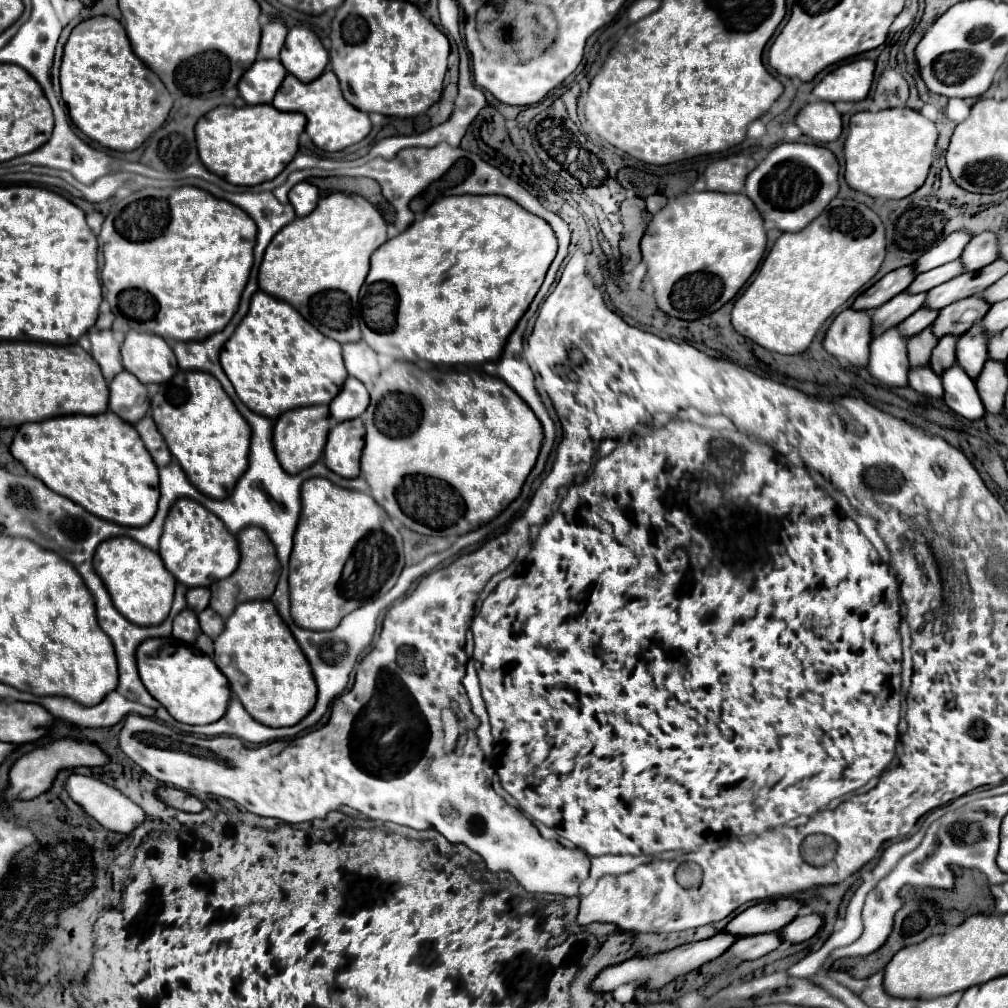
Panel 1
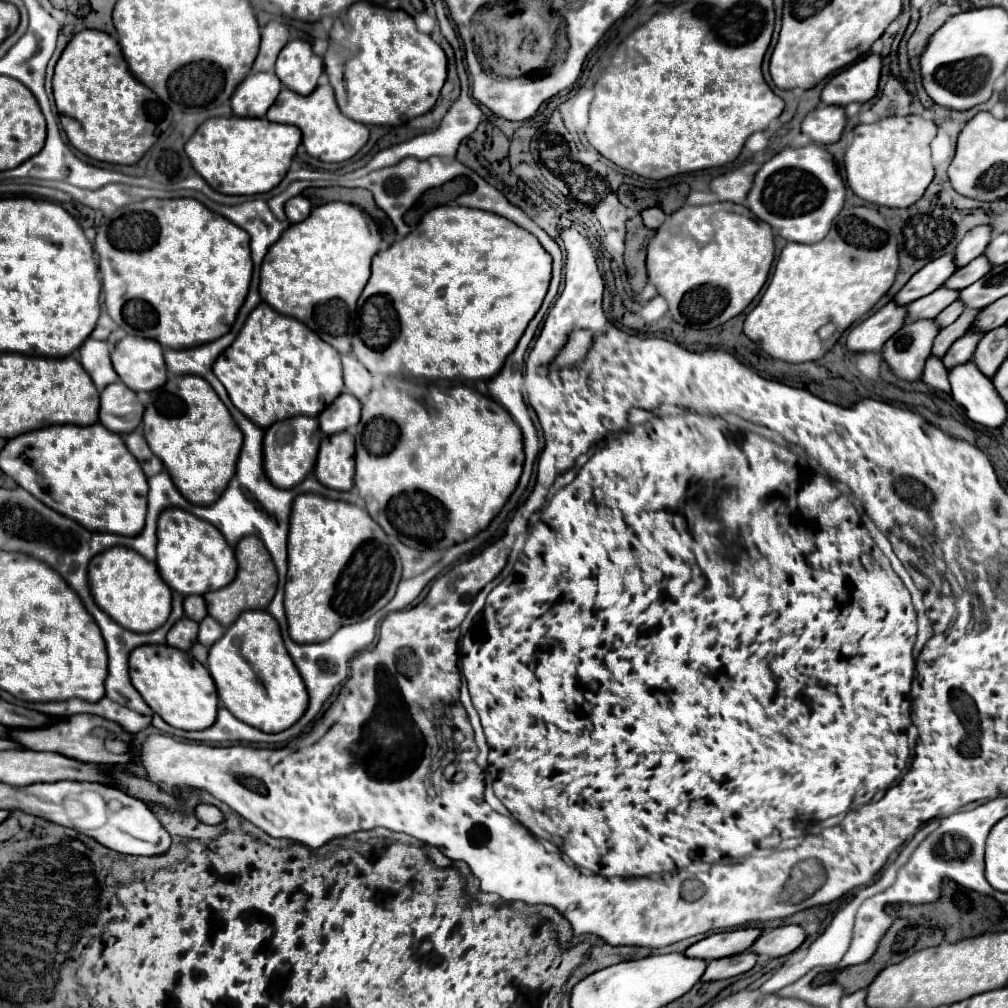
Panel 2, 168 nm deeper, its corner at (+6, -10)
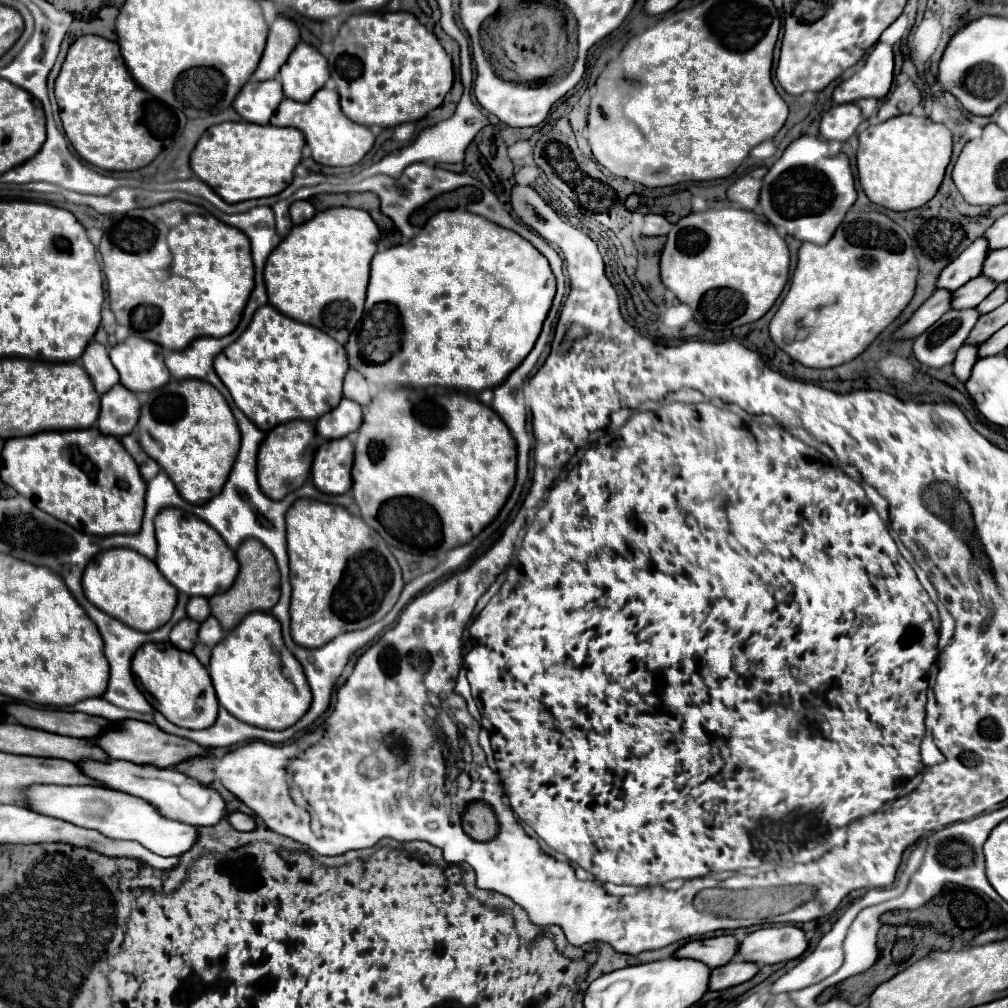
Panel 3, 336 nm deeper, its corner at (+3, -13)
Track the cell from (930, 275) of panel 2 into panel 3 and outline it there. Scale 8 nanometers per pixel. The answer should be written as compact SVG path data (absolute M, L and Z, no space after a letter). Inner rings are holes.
M977 238L967 250L963 250L951 264L947 264L941 270L935 288L945 288L949 292L955 292L959 286L977 278L987 254L989 254L987 242L983 238Z

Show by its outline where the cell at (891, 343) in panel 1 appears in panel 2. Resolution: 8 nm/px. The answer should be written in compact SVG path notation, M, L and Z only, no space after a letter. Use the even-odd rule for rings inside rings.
M934 319L912 321L900 329L892 339L886 341L882 355L890 369L906 381L916 381L922 377L924 361L932 355L932 341L940 333L940 325Z

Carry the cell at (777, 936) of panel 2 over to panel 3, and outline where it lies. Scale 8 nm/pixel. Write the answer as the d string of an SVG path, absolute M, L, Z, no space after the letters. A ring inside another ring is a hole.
M797 926L761 928L745 936L739 958L759 964L779 964L799 958L807 950L807 938Z

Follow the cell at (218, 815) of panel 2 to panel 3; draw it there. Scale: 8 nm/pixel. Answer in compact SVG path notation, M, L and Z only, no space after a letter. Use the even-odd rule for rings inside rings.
M229 812L227 820L235 830L253 830L255 828L255 820L251 816L241 814L241 812Z

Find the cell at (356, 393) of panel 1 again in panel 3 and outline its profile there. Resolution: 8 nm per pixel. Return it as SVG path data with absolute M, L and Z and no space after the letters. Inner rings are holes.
M343 398L335 410L327 412L327 416L321 416L315 422L315 430L321 438L335 440L335 438L343 438L343 436L355 432L361 424L363 424L361 406L355 404L353 400Z

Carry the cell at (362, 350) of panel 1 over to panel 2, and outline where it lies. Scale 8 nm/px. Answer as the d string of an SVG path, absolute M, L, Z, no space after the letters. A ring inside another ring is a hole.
M344 355L342 365L344 365L344 387L346 387L346 391L352 393L360 403L364 403L368 393L372 391L370 371L352 355Z

